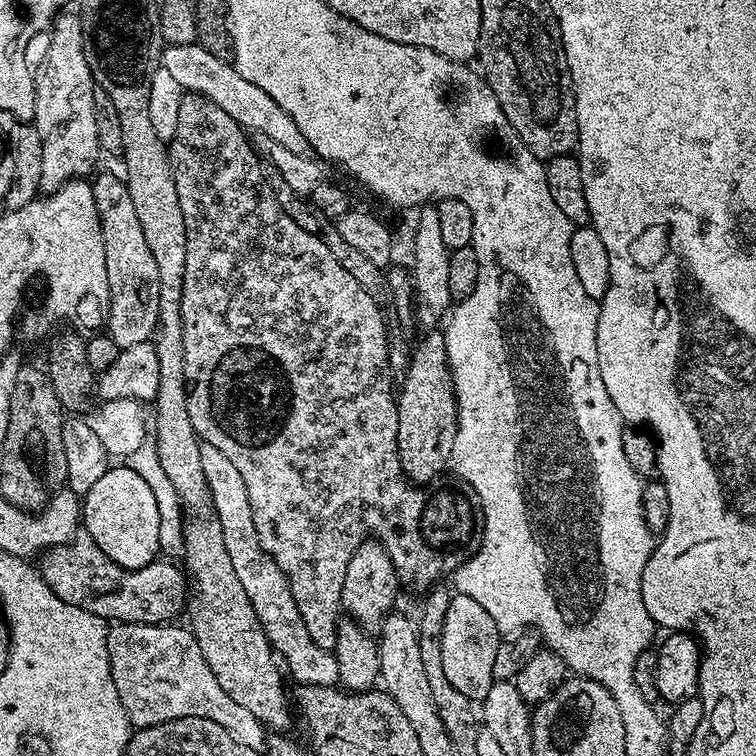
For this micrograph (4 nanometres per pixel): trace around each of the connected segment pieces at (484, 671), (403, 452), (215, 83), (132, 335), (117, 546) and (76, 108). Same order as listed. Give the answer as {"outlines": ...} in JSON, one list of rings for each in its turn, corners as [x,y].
{"outlines":[[[[453,595],[450,610],[446,610],[446,620],[442,626],[442,674],[450,681],[454,690],[466,694],[473,702],[483,702],[486,694],[490,694],[490,686],[494,682],[494,654],[498,654],[498,646],[502,634],[498,626],[494,626],[494,618],[474,598]]],[[[428,330],[416,344],[404,381],[399,381],[397,408],[397,450],[401,470],[413,485],[428,486],[443,468],[449,467],[454,450],[458,410],[448,370],[448,355],[443,331]]],[[[198,42],[186,46],[167,45],[162,57],[162,67],[173,75],[173,79],[187,93],[210,98],[245,131],[266,134],[268,138],[273,138],[274,142],[281,143],[286,150],[291,150],[294,154],[309,153],[305,136],[298,129],[297,123],[282,110],[282,106],[270,98],[270,94],[260,86],[242,78],[233,63],[210,54]]],[[[102,172],[91,181],[91,186],[102,226],[102,246],[106,250],[106,332],[122,349],[153,339],[158,320],[158,266],[154,263],[150,245],[142,234],[142,226],[138,222],[138,213],[134,210],[134,202],[130,198],[128,183],[123,175],[116,173],[115,176],[112,172]]],[[[127,466],[109,467],[106,474],[102,474],[102,478],[98,478],[98,482],[94,482],[94,486],[90,486],[90,490],[82,498],[82,528],[90,534],[90,538],[101,548],[102,553],[106,554],[106,557],[112,559],[122,568],[140,568],[155,561],[160,551],[160,539],[158,538],[158,502],[154,502],[154,494],[150,490],[150,486],[146,486],[146,481],[141,478],[136,471]]],[[[67,12],[57,15],[54,21],[52,41],[44,56],[44,69],[38,72],[36,82],[34,126],[42,138],[40,187],[48,194],[57,192],[71,180],[91,177],[97,171],[96,159],[102,156],[94,114],[94,89],[97,87],[84,49],[84,25],[77,13],[75,16]]]]}

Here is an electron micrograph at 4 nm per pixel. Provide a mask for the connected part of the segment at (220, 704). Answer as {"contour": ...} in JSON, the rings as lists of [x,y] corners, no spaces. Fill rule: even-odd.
{"contour":[[[113,623],[108,630],[108,657],[110,658],[110,674],[114,678],[114,690],[118,690],[118,698],[122,698],[122,710],[126,710],[128,721],[133,729],[154,726],[156,723],[194,719],[199,722],[216,724],[234,738],[242,746],[250,746],[250,750],[263,753],[266,748],[266,728],[250,710],[238,706],[222,686],[218,686],[218,678],[214,678],[214,670],[206,666],[206,658],[202,658],[202,650],[198,650],[198,642],[194,634],[187,628],[175,628],[176,624]]]}

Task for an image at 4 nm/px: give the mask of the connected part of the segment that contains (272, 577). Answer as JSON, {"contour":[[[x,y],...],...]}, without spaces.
{"contour":[[[227,462],[207,465],[203,473],[206,476],[207,488],[211,492],[212,508],[215,510],[222,527],[222,538],[229,555],[238,582],[246,591],[246,596],[254,606],[255,616],[267,636],[273,651],[281,658],[285,669],[296,680],[297,685],[333,687],[338,681],[336,657],[332,652],[322,650],[310,638],[306,624],[294,602],[289,582],[276,564],[276,560],[263,551],[260,540],[256,536],[256,524],[246,493],[246,484],[241,473],[231,469]]]}

